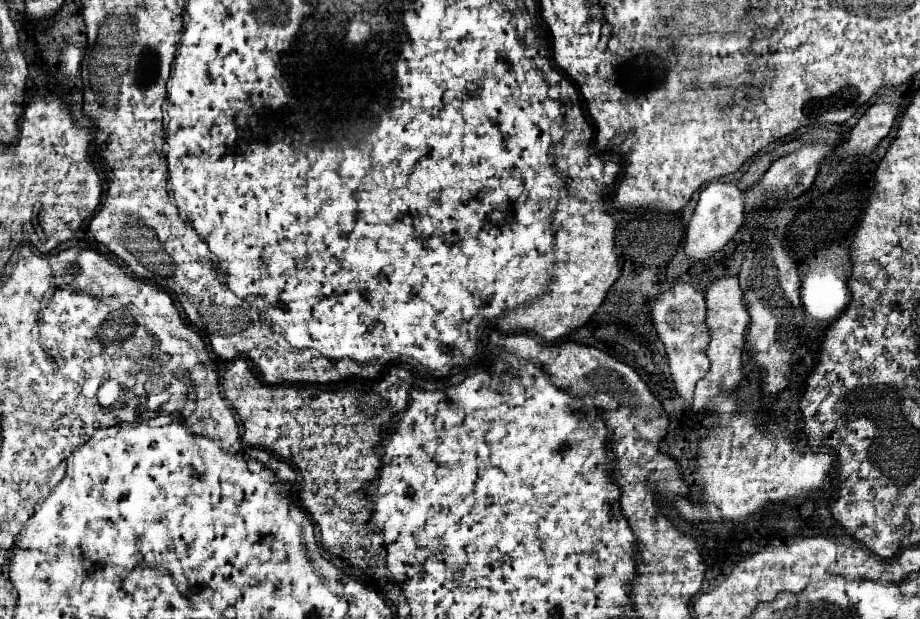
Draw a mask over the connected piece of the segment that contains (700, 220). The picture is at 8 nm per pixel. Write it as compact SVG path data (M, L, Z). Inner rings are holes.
M711 183L701 191L701 197L697 201L695 213L687 225L687 235L685 235L685 253L693 261L703 261L709 259L713 253L721 251L733 235L739 231L743 223L743 191L737 189L735 185L719 185Z

